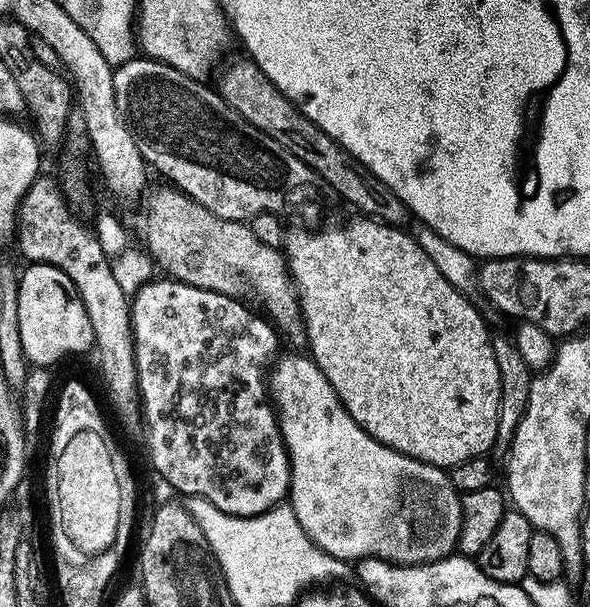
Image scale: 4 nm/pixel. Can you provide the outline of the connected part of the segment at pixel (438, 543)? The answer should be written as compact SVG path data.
M315 371L315 422L300 431L295 430L295 423L299 421L285 419L285 430L281 432L291 458L291 479L287 501L292 506L303 531L323 552L329 553L342 563L349 561L353 563L363 557L378 557L395 565L428 565L431 561L438 561L440 557L450 556L457 549L457 540L461 534L461 494L457 492L448 472L442 466L429 465L426 461L409 457L376 441L366 429L361 429L353 422L351 415L343 408L337 392L321 371Z

